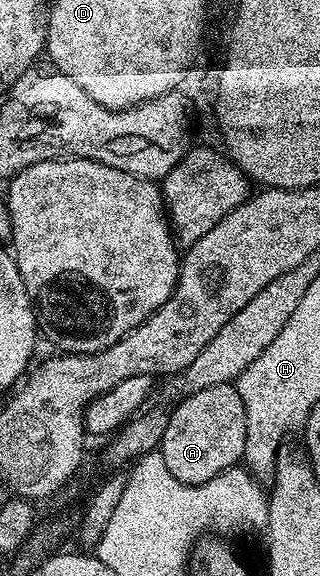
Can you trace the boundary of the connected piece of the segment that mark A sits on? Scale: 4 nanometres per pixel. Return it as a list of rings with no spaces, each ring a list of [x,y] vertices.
[[[234,384],[205,387],[196,393],[186,394],[182,400],[175,410],[170,410],[161,452],[165,467],[169,467],[173,479],[181,479],[181,483],[186,485],[203,485],[213,479],[213,475],[221,475],[221,471],[236,468],[242,462],[245,451],[245,403],[241,403],[241,395]]]

